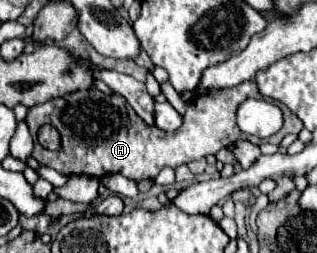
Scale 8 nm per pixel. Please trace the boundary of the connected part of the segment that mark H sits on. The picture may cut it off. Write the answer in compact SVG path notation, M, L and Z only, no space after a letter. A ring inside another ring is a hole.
M255 80L243 82L241 86L219 90L209 96L201 96L189 102L185 112L185 122L175 132L163 132L155 126L147 126L141 118L137 118L135 110L127 106L121 96L107 96L99 90L83 90L73 92L63 98L55 98L53 102L45 102L29 108L27 126L35 140L33 158L37 158L43 166L55 168L61 174L85 174L103 178L105 174L123 174L135 182L155 178L163 168L183 166L191 160L205 158L209 154L217 154L221 148L229 148L239 140L249 140L253 144L263 144L267 140L259 140L255 136L243 134L237 126L237 108L248 98L264 98L257 88ZM49 122L63 134L63 150L49 152L37 144L37 128Z

